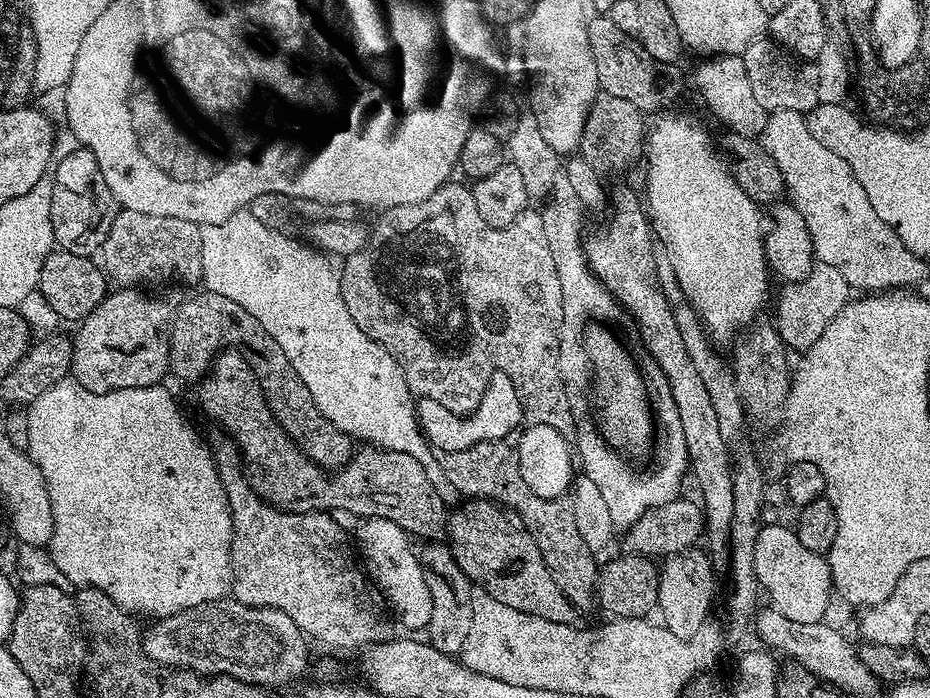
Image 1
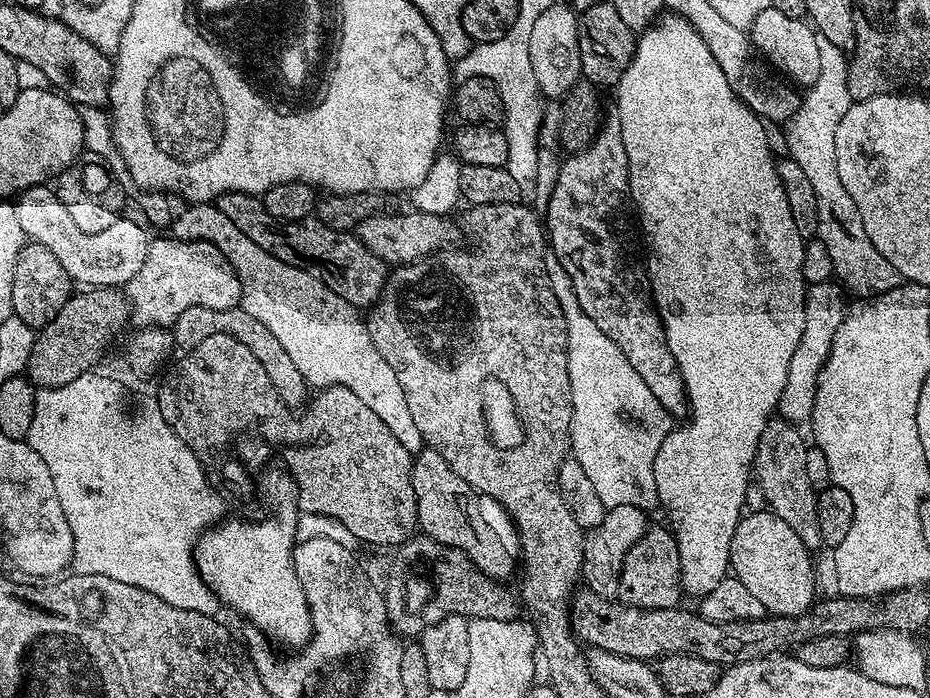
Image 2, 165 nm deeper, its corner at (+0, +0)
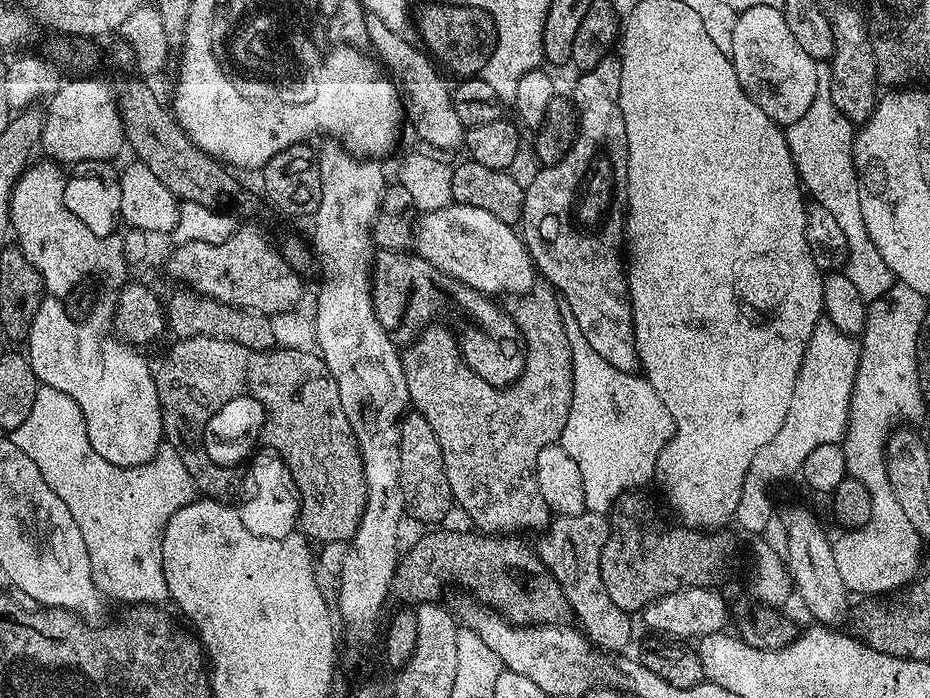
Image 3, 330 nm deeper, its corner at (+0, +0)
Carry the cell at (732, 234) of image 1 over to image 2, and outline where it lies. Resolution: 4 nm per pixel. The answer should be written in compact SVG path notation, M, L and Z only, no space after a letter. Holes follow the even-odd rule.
M664 14L647 32L639 33L636 41L636 53L628 67L619 73L620 85L616 88L616 108L614 114L620 119L622 126L622 142L626 145L628 159L628 190L631 203L638 213L638 224L642 236L648 239L646 244L646 267L648 270L648 287L652 289L652 302L666 334L666 344L670 346L670 354L674 354L674 362L682 374L682 382L688 395L688 414L681 426L673 427L668 433L666 442L662 442L662 450L658 450L658 458L654 458L654 486L659 507L664 507L668 515L667 523L676 538L678 558L680 559L680 587L685 597L699 598L710 594L718 582L729 575L731 543L735 528L746 512L745 500L750 485L750 477L754 472L758 442L762 438L768 421L780 407L780 395L786 386L786 374L790 371L790 358L794 350L798 350L798 342L802 339L802 326L806 322L806 302L804 293L806 281L803 274L803 258L806 241L798 234L798 225L794 222L794 214L790 202L786 198L786 190L778 178L776 169L777 157L773 156L766 142L765 121L756 116L744 105L739 91L733 81L714 62L714 54L710 48L690 26L685 16Z

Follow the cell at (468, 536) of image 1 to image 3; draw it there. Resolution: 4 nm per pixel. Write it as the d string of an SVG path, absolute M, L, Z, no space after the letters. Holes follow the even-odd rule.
M412 410L401 419L398 425L398 443L400 446L400 485L404 495L404 506L409 517L432 526L451 508L454 508L450 482L444 473L442 446L438 446L438 438L434 430L430 430L430 422L422 418L419 412Z

